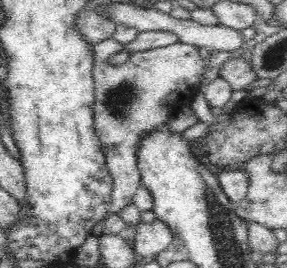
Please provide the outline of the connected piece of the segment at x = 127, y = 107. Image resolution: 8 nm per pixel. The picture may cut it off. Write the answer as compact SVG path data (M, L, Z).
M175 43L174 45L169 45L166 47L157 47L156 49L151 49L148 51L134 52L130 59L121 65L114 65L106 63L106 57L108 55L98 55L98 61L93 63L93 76L95 81L95 103L94 103L94 128L96 131L96 136L102 144L105 159L107 162L107 167L109 170L109 175L112 183L112 192L111 192L111 208L109 209L112 214L119 213L125 207L132 205L134 203L134 197L136 195L136 191L142 187L141 176L137 167L137 154L140 139L150 131L153 131L155 128L163 127L184 105L191 104L193 100L193 95L199 84L202 83L202 67L206 67L206 59L202 58L202 51L198 50L199 47L189 46L187 43Z

